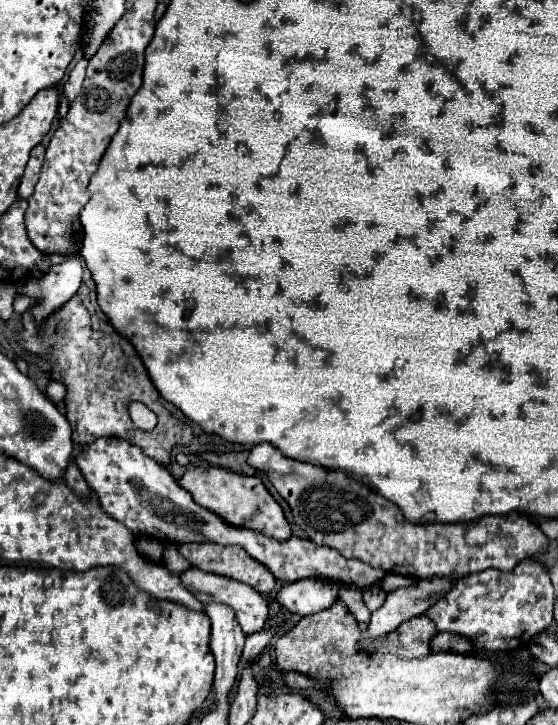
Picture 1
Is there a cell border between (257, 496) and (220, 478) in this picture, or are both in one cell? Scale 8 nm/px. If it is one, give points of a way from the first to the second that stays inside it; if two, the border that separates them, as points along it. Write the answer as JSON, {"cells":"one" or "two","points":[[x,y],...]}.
{"cells":"one","points":[[252,497],[229,480]]}

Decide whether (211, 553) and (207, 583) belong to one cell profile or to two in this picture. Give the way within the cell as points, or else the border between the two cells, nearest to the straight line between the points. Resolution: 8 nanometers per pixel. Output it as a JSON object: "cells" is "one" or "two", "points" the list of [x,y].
{"cells":"two","points":[[192,567],[249,584],[259,594],[267,597]]}

